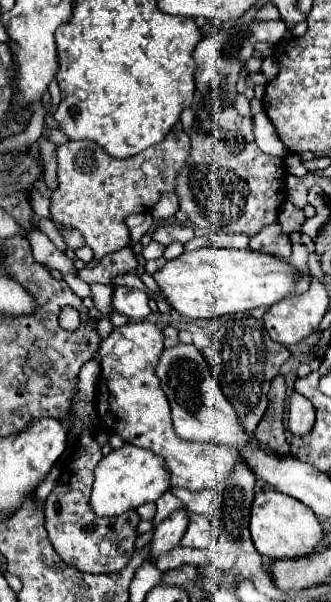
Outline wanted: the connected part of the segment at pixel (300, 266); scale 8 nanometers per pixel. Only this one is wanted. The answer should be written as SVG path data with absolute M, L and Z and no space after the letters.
M293 233L291 235L291 241L293 241L293 257L289 263L293 263L293 271L297 271L297 275L309 275L309 267L307 267L307 247L301 243L299 239L299 233Z

